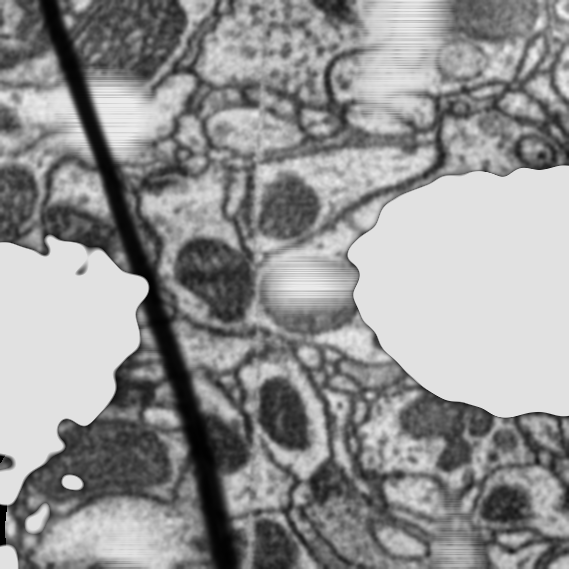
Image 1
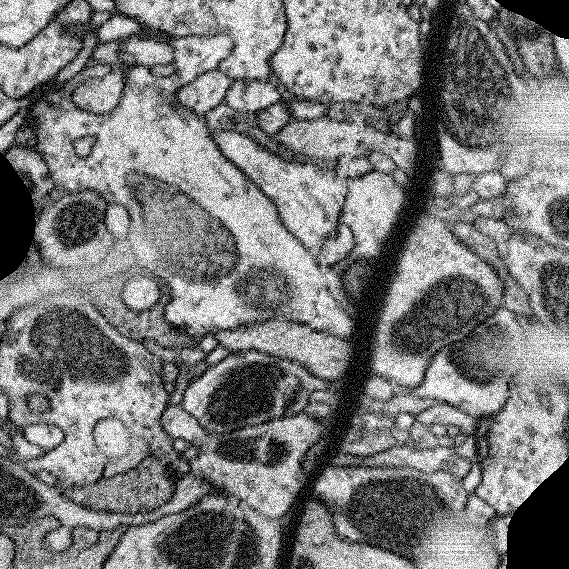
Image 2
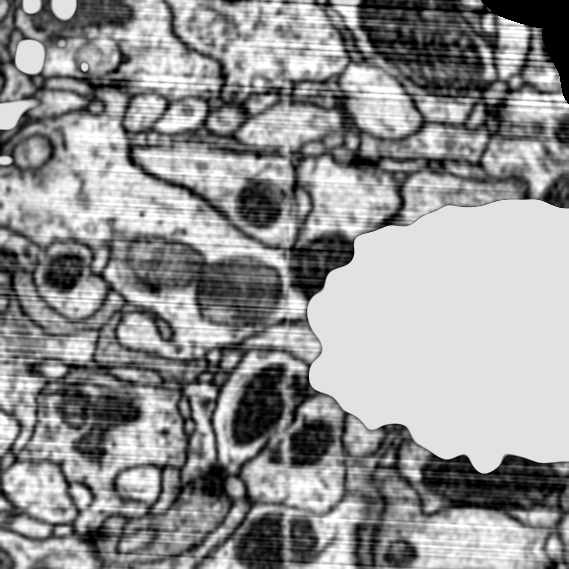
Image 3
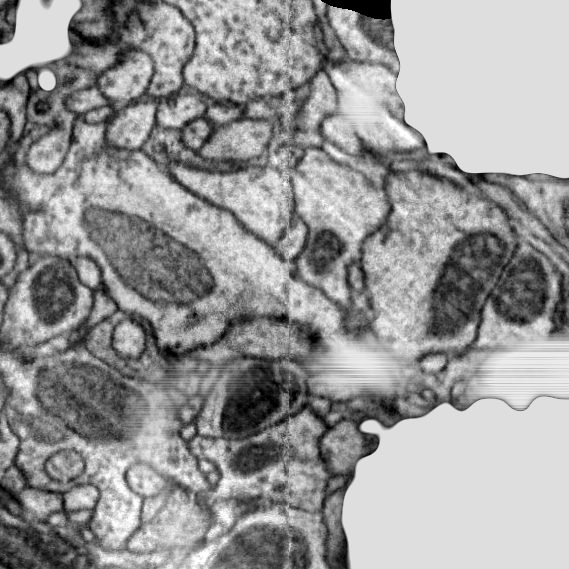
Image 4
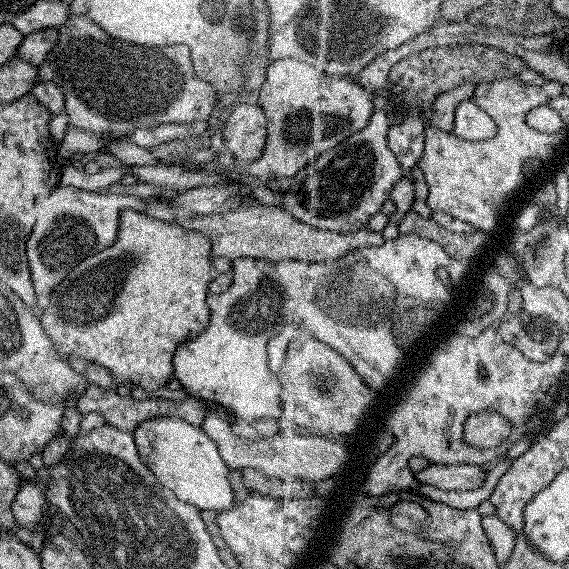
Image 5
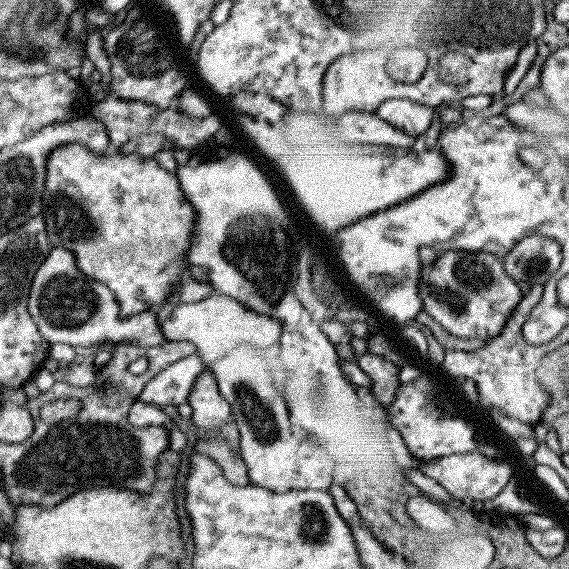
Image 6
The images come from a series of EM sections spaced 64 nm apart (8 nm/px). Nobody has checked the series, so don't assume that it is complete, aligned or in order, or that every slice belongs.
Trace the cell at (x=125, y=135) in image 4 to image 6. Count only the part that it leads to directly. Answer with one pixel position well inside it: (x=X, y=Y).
(x=415, y=118)

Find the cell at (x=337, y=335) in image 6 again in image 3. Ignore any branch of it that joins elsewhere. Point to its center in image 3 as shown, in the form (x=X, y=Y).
(x=230, y=360)

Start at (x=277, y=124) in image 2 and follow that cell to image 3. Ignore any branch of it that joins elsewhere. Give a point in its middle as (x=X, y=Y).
(x=225, y=121)

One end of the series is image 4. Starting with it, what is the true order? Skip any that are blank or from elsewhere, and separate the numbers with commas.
4, 2, 5, 3, 1, 6

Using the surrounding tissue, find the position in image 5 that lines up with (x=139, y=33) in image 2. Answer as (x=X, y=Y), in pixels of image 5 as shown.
(x=451, y=496)

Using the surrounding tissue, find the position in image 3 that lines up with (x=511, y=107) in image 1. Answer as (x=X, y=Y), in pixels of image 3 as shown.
(x=50, y=105)

